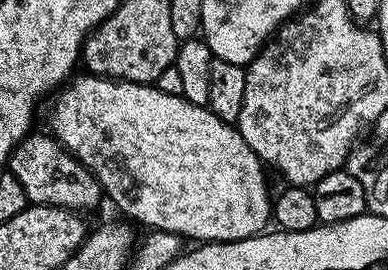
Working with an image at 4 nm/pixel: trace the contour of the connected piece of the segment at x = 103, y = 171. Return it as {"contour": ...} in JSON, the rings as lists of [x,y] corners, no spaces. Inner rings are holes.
{"contour":[[[76,76],[74,80],[64,84],[54,94],[54,97],[56,97],[55,106],[51,109],[52,130],[50,129],[50,132],[60,145],[64,145],[99,180],[99,185],[103,188],[106,200],[108,202],[111,200],[125,216],[132,217],[132,219],[127,219],[132,222],[140,221],[141,224],[147,225],[148,230],[169,231],[184,239],[192,237],[195,243],[240,241],[246,237],[256,236],[268,228],[269,222],[272,220],[273,197],[270,192],[267,194],[267,177],[263,174],[265,166],[260,161],[259,156],[251,150],[249,143],[245,143],[245,139],[235,125],[227,125],[221,119],[217,119],[217,115],[213,115],[206,105],[194,105],[184,99],[183,96],[165,95],[165,91],[155,88],[154,84],[138,85],[132,81],[113,81],[110,77],[82,76]]]}

